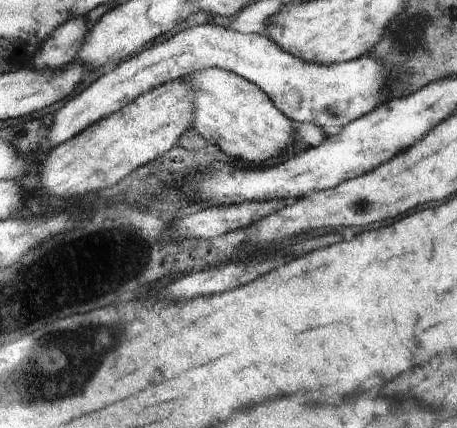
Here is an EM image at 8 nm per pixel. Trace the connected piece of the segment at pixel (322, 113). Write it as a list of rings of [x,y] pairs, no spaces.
[[[203,24],[185,29],[182,32],[173,35],[163,43],[153,44],[150,48],[145,48],[139,54],[135,54],[131,59],[119,63],[119,66],[109,73],[101,76],[93,82],[87,89],[79,95],[74,95],[73,99],[65,102],[55,114],[53,124],[48,128],[48,142],[53,146],[59,146],[60,143],[67,142],[68,139],[75,138],[89,126],[93,126],[100,119],[108,118],[116,111],[123,109],[128,103],[135,102],[141,94],[147,94],[148,91],[155,90],[156,87],[163,86],[164,83],[179,80],[189,73],[200,72],[201,70],[219,68],[228,72],[236,73],[251,83],[257,84],[273,100],[278,108],[289,119],[295,121],[305,121],[305,123],[314,123],[317,127],[333,125],[333,127],[343,127],[356,119],[362,118],[376,109],[377,106],[383,106],[389,103],[390,91],[394,80],[400,75],[391,65],[386,66],[382,59],[374,58],[373,55],[365,54],[360,58],[349,60],[340,64],[319,65],[299,59],[291,55],[280,44],[275,43],[268,36],[263,34],[242,34],[231,28],[221,25]]]

